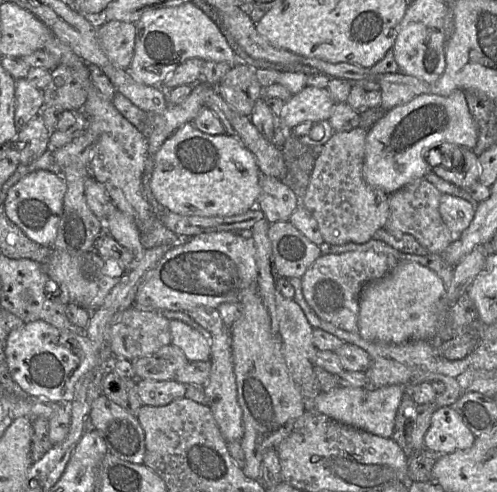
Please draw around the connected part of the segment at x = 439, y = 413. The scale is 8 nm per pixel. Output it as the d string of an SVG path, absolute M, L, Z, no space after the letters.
M444 406L432 414L423 441L431 453L445 455L471 448L475 436L454 409Z

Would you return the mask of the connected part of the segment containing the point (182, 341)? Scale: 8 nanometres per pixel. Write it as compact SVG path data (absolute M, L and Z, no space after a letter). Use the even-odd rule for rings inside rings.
M170 320L171 343L182 350L188 361L210 360L209 338L187 323Z

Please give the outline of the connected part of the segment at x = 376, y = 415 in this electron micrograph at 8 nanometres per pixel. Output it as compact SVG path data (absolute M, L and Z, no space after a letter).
M402 384L381 388L350 388L338 386L330 391L321 391L315 399L315 409L327 417L350 427L373 435L391 438L395 415L407 387Z

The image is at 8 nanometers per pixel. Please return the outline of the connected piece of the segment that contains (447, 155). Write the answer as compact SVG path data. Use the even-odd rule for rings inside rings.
M443 143L432 152L431 168L437 176L460 188L467 188L479 181L478 156L472 149Z

